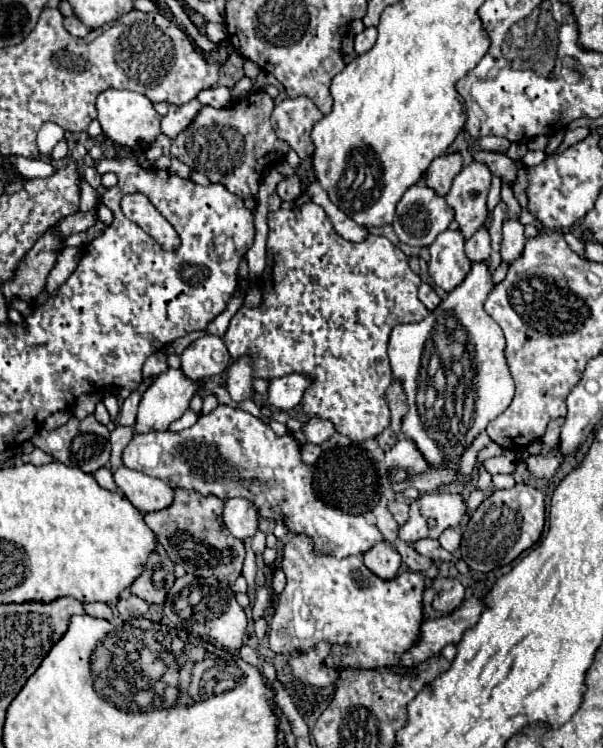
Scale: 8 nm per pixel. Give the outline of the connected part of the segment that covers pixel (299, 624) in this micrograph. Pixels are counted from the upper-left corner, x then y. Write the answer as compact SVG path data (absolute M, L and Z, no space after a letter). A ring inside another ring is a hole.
M294 535L286 541L282 549L282 569L286 573L286 587L278 595L276 613L268 633L268 645L274 653L306 653L316 643L326 641L340 647L340 653L330 653L326 657L326 667L368 667L368 669L388 669L396 675L412 675L416 667L400 665L400 657L418 643L420 625L424 621L422 591L426 573L404 571L394 579L380 579L364 563L362 557L350 555L344 559L334 559L318 555L304 535Z

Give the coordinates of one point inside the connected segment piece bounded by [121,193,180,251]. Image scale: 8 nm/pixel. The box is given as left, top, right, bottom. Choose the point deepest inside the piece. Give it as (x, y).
(137, 207)

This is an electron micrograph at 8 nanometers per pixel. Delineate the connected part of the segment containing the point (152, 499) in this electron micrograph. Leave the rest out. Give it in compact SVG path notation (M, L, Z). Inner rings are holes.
M122 465L114 473L114 481L116 481L118 489L142 513L162 511L162 509L170 507L174 501L174 489L166 481L150 477L146 473L134 471L134 469L128 469L126 465Z

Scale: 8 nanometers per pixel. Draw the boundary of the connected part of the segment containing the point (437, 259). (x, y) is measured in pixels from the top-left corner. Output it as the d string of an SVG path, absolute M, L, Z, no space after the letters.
M444 231L430 247L430 275L444 291L452 291L470 273L470 259L464 253L464 237L460 231Z

